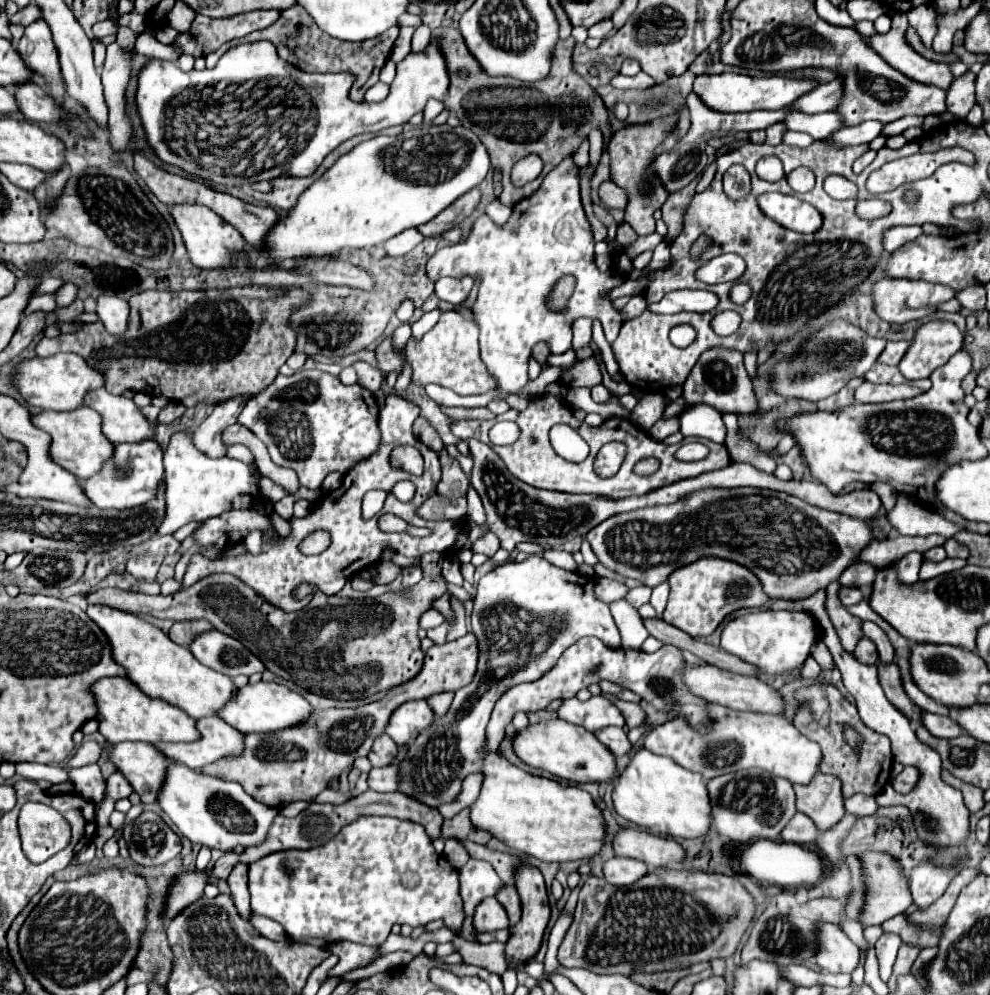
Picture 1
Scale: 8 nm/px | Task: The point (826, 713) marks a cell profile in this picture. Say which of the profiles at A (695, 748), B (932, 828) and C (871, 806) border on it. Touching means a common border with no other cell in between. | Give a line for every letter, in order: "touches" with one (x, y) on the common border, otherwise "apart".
A: touches (811, 740)
B: touches (875, 730)
C: touches (860, 793)

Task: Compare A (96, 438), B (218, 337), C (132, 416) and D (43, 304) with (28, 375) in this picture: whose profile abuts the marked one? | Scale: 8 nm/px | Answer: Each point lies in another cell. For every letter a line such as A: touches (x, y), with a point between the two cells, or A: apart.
A: touches (63, 410)
B: touches (79, 356)
C: touches (92, 391)
D: apart

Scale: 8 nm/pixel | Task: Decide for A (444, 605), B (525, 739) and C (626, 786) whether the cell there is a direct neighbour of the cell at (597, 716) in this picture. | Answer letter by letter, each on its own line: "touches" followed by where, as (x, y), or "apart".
A: apart
B: touches (575, 724)
C: apart

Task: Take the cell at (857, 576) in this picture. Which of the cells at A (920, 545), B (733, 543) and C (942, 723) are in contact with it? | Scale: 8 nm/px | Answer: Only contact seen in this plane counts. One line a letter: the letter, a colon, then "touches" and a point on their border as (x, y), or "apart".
A: touches (870, 562)
B: touches (846, 568)
C: apart

